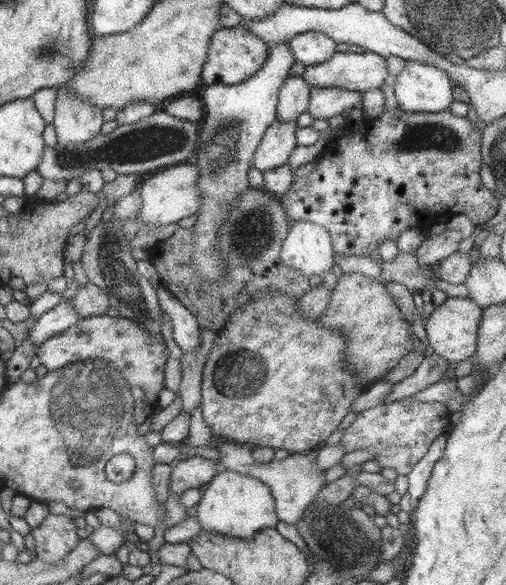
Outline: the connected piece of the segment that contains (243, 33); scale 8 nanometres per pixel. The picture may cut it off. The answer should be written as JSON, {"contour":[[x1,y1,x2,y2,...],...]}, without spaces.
{"contour":[[239,24,229,28,218,28,210,40,208,58,202,71,202,83,236,85,249,80,265,65,269,49,269,45,246,26]]}

